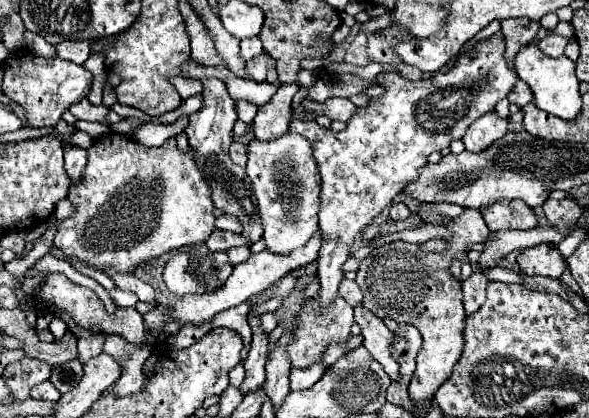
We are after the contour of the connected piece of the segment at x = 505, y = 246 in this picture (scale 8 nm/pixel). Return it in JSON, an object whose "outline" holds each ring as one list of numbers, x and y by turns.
{"outline":[[551,226,547,228,533,228,533,230,505,230,505,232,497,232,497,238,493,238,489,244,485,244,485,250,481,252,481,260,479,264,485,268,491,268,497,264,497,260,501,260,503,256,507,256,513,250,519,248,531,248,537,244,559,244,565,238,565,234,553,230]]}

